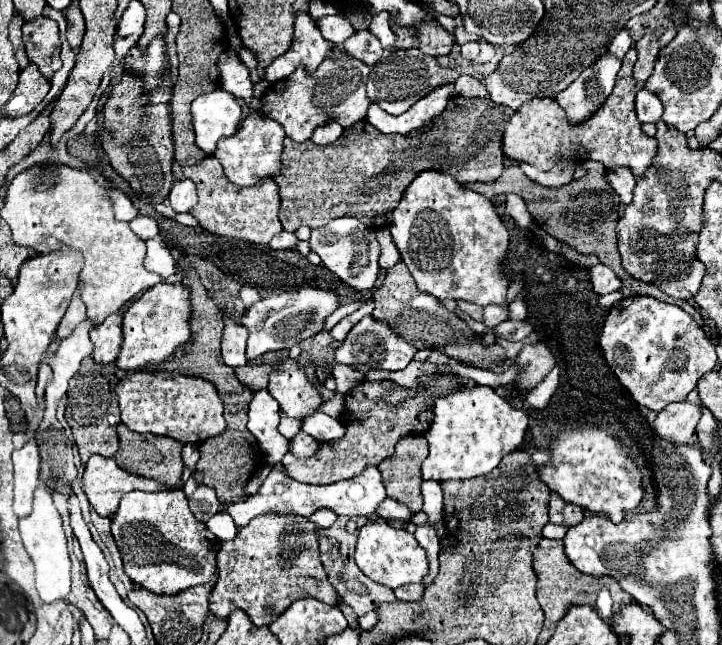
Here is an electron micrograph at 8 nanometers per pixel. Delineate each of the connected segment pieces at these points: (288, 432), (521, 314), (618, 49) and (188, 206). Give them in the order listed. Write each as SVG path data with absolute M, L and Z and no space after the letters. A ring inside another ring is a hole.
M280 415L282 419L280 419L280 425L278 425L278 431L288 439L288 441L292 441L292 437L296 437L296 433L300 431L300 425L302 425L302 421L300 419L290 419L290 417L286 417L286 415Z
M514 299L508 303L508 311L510 311L510 319L524 319L528 315L526 303L522 299Z
M620 31L616 37L614 37L614 41L610 43L610 47L608 47L608 53L612 55L612 57L616 57L616 59L622 59L626 53L628 53L628 49L632 47L632 39L630 39L630 35L628 35L628 31Z
M190 179L176 181L174 187L172 187L172 191L170 191L170 195L168 195L168 201L170 201L172 209L178 211L178 213L192 211L192 207L198 203L196 185Z

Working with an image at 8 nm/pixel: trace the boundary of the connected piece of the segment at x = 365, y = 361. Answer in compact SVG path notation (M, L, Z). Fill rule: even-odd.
M364 317L344 339L344 343L336 349L336 363L342 365L350 365L356 371L368 373L372 369L388 369L388 371L400 371L404 369L412 357L414 357L416 349L406 343L404 339L400 339L398 335L394 335L384 323L376 323L372 317Z

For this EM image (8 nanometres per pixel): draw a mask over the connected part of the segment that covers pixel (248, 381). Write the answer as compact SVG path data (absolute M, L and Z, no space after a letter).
M244 365L244 367L236 367L234 371L236 371L238 381L256 393L268 387L268 377L274 371L274 367L272 365Z

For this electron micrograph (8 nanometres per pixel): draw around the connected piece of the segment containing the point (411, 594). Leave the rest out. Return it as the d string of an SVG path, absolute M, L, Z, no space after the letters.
M422 583L420 585L402 585L394 593L402 601L418 601L422 597L422 593L424 593L424 585Z

